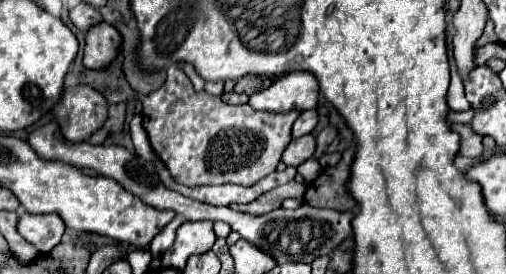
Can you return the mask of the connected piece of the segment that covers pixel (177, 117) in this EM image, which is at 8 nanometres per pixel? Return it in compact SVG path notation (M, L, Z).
M175 63L167 67L165 83L143 99L143 119L145 119L143 127L149 135L151 147L155 155L171 171L173 179L181 185L223 185L223 183L253 185L257 183L259 179L275 171L285 147L291 141L291 127L299 115L301 111L287 111L287 113L255 111L249 105L229 105L221 101L221 97L209 95L207 91L197 93L189 77Z

